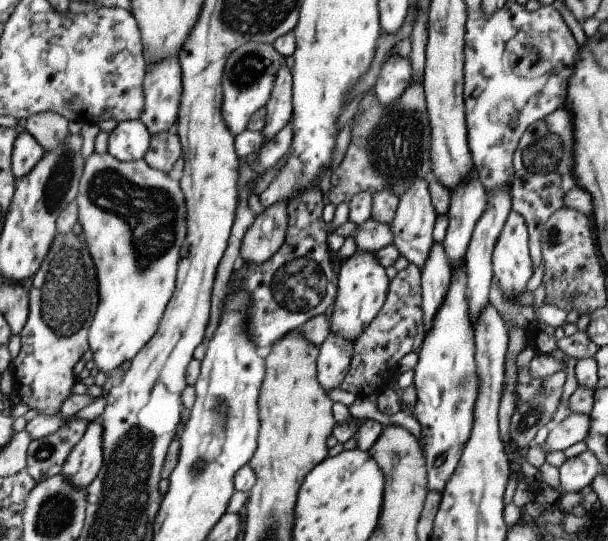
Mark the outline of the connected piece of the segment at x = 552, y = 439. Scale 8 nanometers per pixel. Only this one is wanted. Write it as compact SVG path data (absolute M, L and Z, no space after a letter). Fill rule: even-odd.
M569 412L558 424L548 431L545 441L540 446L544 453L564 451L572 444L583 441L590 427L587 415Z

